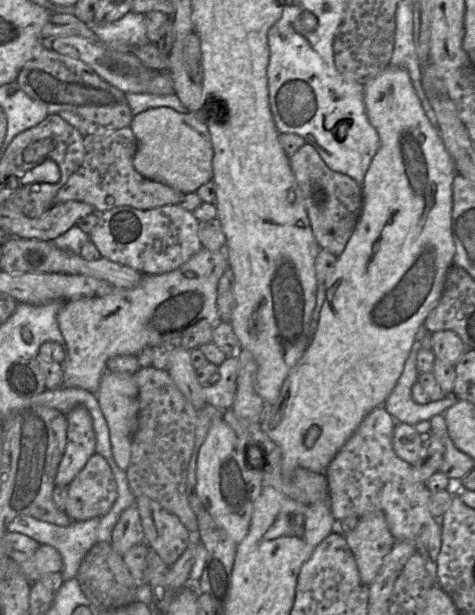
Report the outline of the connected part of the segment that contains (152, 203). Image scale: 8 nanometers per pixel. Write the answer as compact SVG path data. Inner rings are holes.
M130 126L105 134L84 137L85 156L81 166L70 176L55 196L55 204L82 201L103 213L114 207L131 206L146 210L165 205L178 205L184 194L163 183L148 179L134 167L137 139Z

